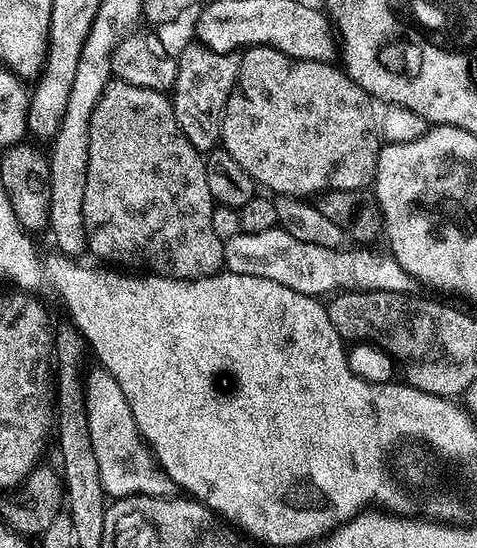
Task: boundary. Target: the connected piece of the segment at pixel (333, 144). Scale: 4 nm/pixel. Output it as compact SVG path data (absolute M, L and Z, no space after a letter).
M250 45L241 53L241 62L239 63L239 75L235 79L235 87L227 99L227 107L223 111L221 120L221 140L220 144L251 175L258 186L261 185L273 195L284 195L287 197L299 197L302 199L312 198L314 195L320 195L334 189L335 191L351 191L352 189L369 189L374 184L377 177L377 160L379 151L383 144L378 130L375 128L375 109L373 113L374 102L369 94L363 91L345 72L344 68L328 61L312 61L311 59L295 59L278 49L272 49L266 45Z

